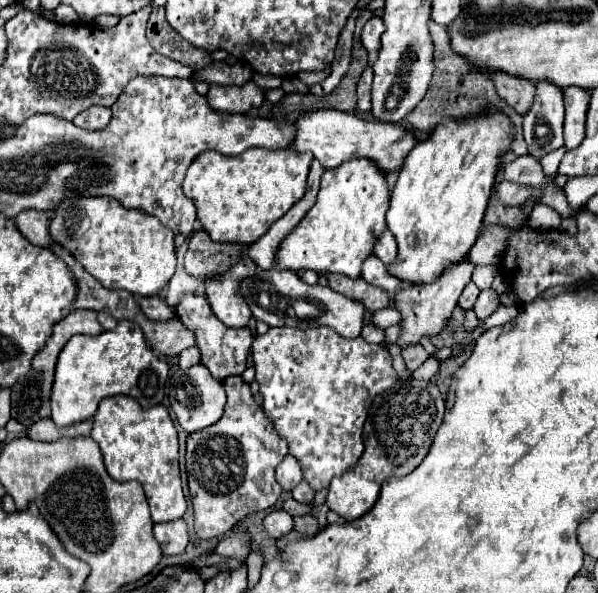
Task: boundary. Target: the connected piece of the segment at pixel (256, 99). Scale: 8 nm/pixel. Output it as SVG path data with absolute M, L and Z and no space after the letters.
M211 85L209 93L205 95L209 107L219 113L247 113L251 107L259 107L265 99L265 93L255 85Z

